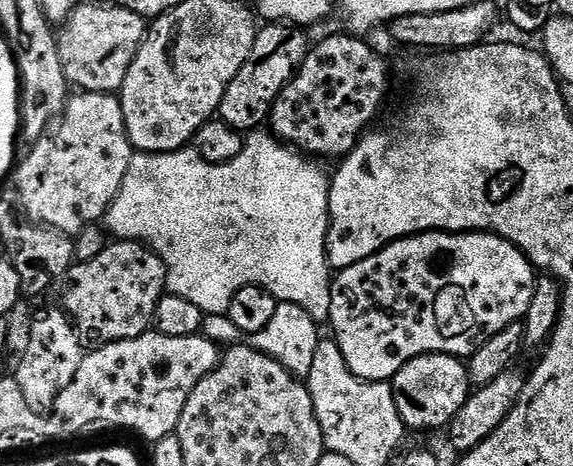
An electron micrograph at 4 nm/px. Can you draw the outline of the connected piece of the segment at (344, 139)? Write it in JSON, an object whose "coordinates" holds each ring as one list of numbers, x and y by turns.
{"coordinates":[[340,33,323,39,318,46,316,43,310,49,303,64,297,67,293,79,279,92,273,111,269,113,268,125,276,137,294,150,317,160,340,160,351,153,366,131,376,123,373,121,389,94,389,66,384,56,376,54,365,43,368,41,364,37]]}

